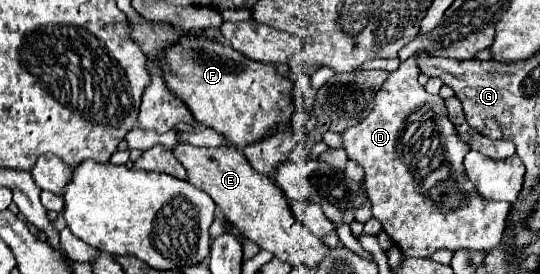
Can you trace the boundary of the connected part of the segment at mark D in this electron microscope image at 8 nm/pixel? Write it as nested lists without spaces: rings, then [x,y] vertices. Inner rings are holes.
[[[421,50],[409,60],[401,62],[395,72],[389,72],[389,78],[375,94],[375,106],[371,114],[341,134],[343,148],[349,158],[363,166],[363,186],[371,200],[373,216],[383,224],[383,230],[391,236],[391,240],[401,248],[403,254],[429,258],[439,248],[471,248],[491,252],[503,238],[505,216],[509,214],[511,204],[481,198],[481,194],[477,194],[477,188],[465,176],[463,156],[469,152],[469,146],[459,140],[455,126],[449,122],[445,100],[441,96],[425,92],[417,82],[417,58],[429,58],[429,54]]]

